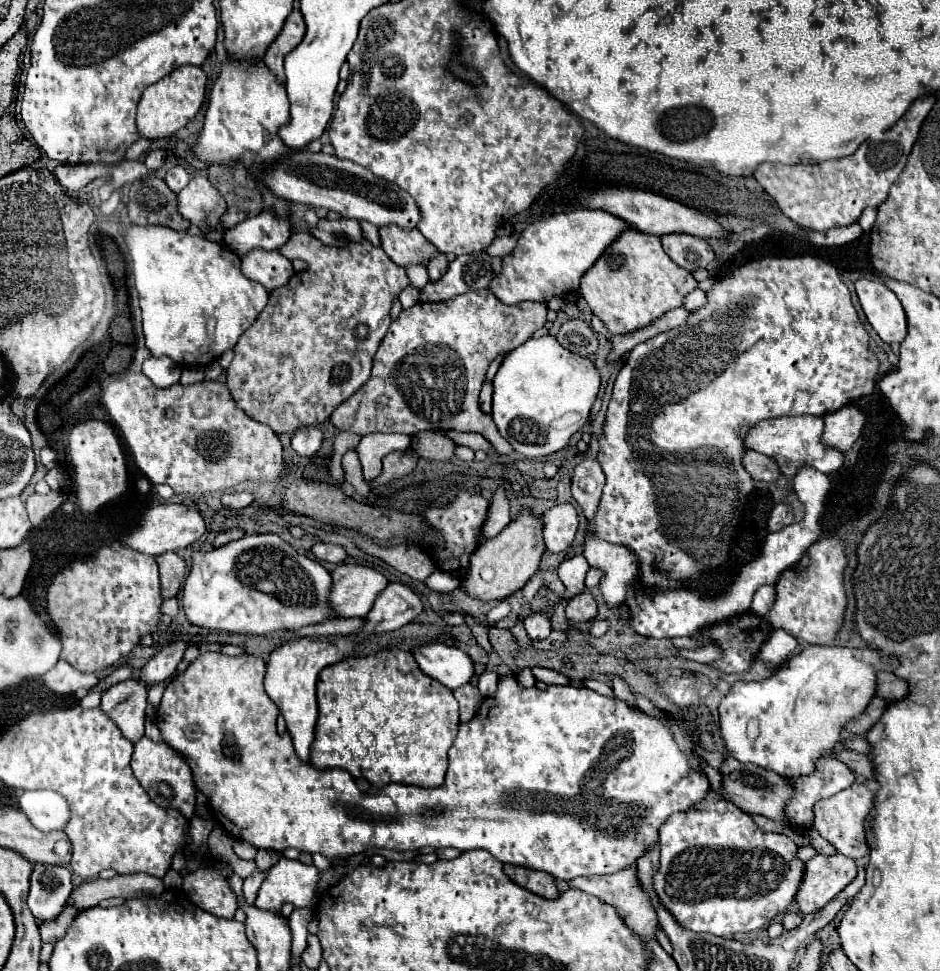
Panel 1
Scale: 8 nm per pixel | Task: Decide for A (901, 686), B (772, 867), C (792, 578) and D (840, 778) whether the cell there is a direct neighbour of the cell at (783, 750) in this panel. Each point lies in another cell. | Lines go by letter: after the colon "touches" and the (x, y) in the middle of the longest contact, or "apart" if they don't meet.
A: touches (876, 678)
B: apart
C: touches (820, 644)
D: touches (808, 772)

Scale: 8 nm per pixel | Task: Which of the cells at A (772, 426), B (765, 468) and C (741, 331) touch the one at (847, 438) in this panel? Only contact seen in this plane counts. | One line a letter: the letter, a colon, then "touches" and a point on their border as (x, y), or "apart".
A: touches (824, 444)
B: apart
C: touches (839, 408)

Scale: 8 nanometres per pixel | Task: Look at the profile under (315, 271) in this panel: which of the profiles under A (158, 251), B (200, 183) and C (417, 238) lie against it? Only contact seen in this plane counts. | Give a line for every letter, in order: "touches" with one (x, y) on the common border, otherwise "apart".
A: touches (253, 321)
B: apart
C: touches (390, 258)

